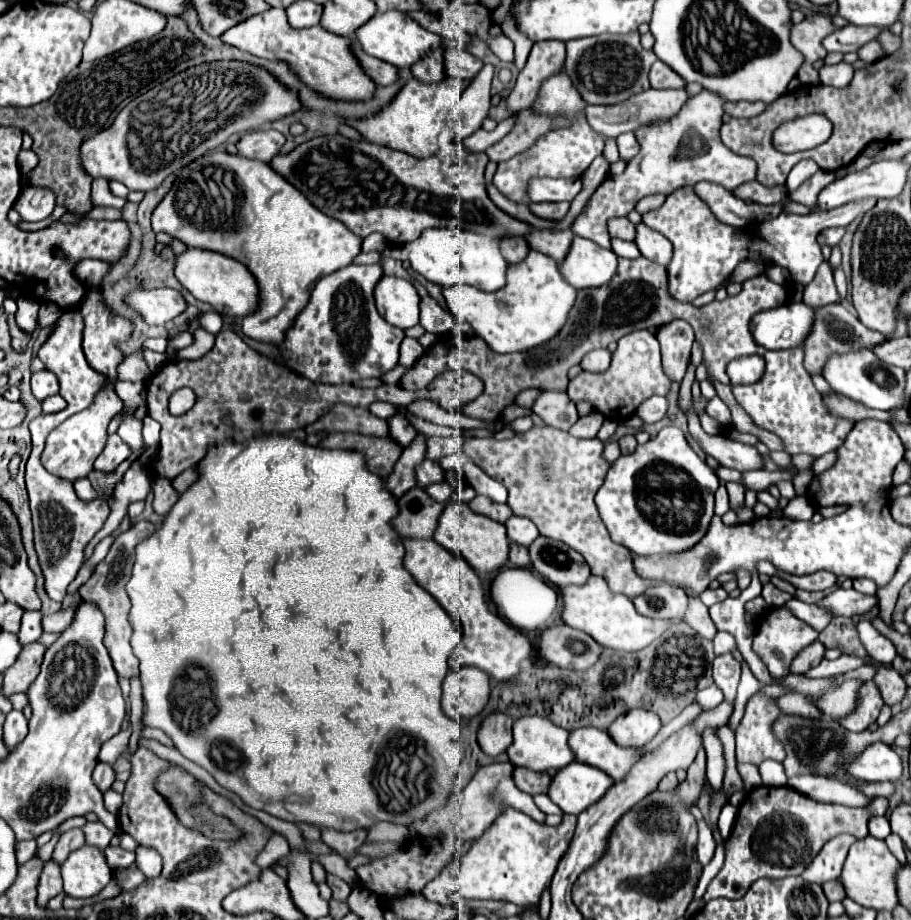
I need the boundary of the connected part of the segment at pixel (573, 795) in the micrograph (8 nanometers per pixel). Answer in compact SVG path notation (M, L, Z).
M574 762L570 768L562 768L562 772L554 776L548 796L562 808L562 812L578 816L596 804L610 790L610 786L614 786L614 780L610 780L606 772L590 768L582 762Z

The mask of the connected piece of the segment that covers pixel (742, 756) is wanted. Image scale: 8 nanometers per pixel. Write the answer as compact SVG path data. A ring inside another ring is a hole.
M758 692L748 700L744 718L736 728L738 762L758 766L768 758L778 762L786 758L786 750L772 728L780 716L784 716L784 712L778 708L776 698Z

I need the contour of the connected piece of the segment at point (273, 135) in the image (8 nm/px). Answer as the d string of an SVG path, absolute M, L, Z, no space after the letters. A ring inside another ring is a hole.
M252 130L238 140L236 148L238 148L238 154L246 158L268 162L272 156L280 152L280 146L284 144L284 140L286 138L276 130Z

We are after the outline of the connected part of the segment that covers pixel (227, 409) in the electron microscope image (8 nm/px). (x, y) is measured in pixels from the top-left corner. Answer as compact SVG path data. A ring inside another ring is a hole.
M222 330L216 334L214 348L198 360L172 360L164 364L150 380L146 380L146 408L160 426L160 446L158 458L150 462L150 470L158 478L174 478L184 470L192 468L204 454L210 444L220 440L244 440L252 434L276 430L292 432L312 424L322 416L334 402L346 402L354 406L368 408L376 400L390 404L408 406L416 398L428 398L442 406L444 410L460 410L462 404L474 400L482 394L482 380L474 374L464 372L444 372L440 374L430 388L422 392L408 392L398 388L398 384L382 384L378 388L356 388L352 384L318 384L300 374L294 374L286 366L280 366L272 358L252 350L244 344L232 330ZM178 388L190 388L196 394L196 404L182 416L172 416L168 412L168 398ZM222 398L222 410L220 410Z

